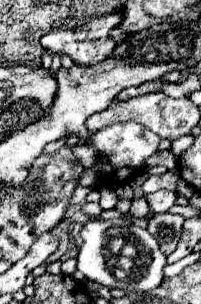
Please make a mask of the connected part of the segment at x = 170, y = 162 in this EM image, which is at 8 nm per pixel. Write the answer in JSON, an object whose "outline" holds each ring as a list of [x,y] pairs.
{"outline":[[[165,150],[165,152],[153,154],[151,158],[147,158],[145,161],[145,166],[147,168],[160,164],[163,164],[168,170],[173,170],[177,166],[177,158],[171,150]]]}

